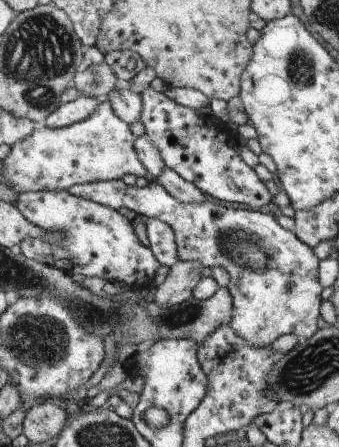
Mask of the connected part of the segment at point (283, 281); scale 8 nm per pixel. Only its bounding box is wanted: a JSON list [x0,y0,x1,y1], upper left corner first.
[68,179,322,347]

